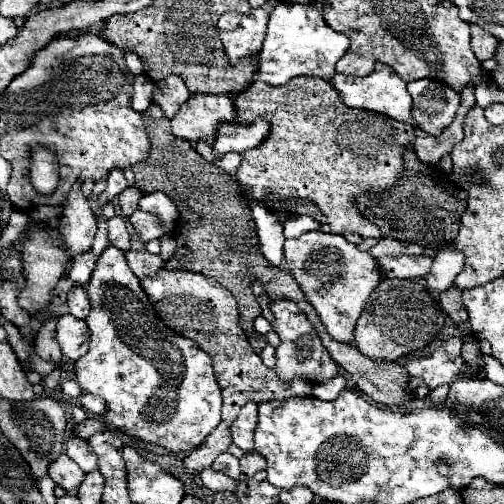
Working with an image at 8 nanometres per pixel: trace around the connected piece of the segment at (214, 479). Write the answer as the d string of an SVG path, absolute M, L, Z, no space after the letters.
M201 468L197 470L197 474L201 476L205 488L213 492L233 492L233 480L221 472L215 472L213 468Z

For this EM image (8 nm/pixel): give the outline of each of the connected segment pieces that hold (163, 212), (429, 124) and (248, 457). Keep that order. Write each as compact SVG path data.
M151 192L151 194L147 194L147 196L141 198L139 208L145 210L145 212L151 212L155 216L159 216L159 220L167 228L167 232L171 232L175 228L175 224L177 224L179 210L177 210L175 202L167 194Z
M423 78L407 84L413 98L413 118L419 128L425 128L429 134L439 136L455 118L461 92L453 88L441 88L439 82Z
M255 450L245 452L239 462L241 462L241 478L245 478L245 480L253 478L259 470L265 470L265 464L267 464L265 458Z

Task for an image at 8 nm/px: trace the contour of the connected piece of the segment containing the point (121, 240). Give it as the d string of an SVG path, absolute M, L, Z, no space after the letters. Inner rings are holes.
M115 216L115 218L109 220L109 242L123 252L129 252L129 248L131 248L127 224L121 216Z

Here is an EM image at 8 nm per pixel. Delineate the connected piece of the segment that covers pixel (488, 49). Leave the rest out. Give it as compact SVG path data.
M471 24L471 48L477 60L493 58L497 48L497 38L493 38L489 32L485 32L477 24Z

